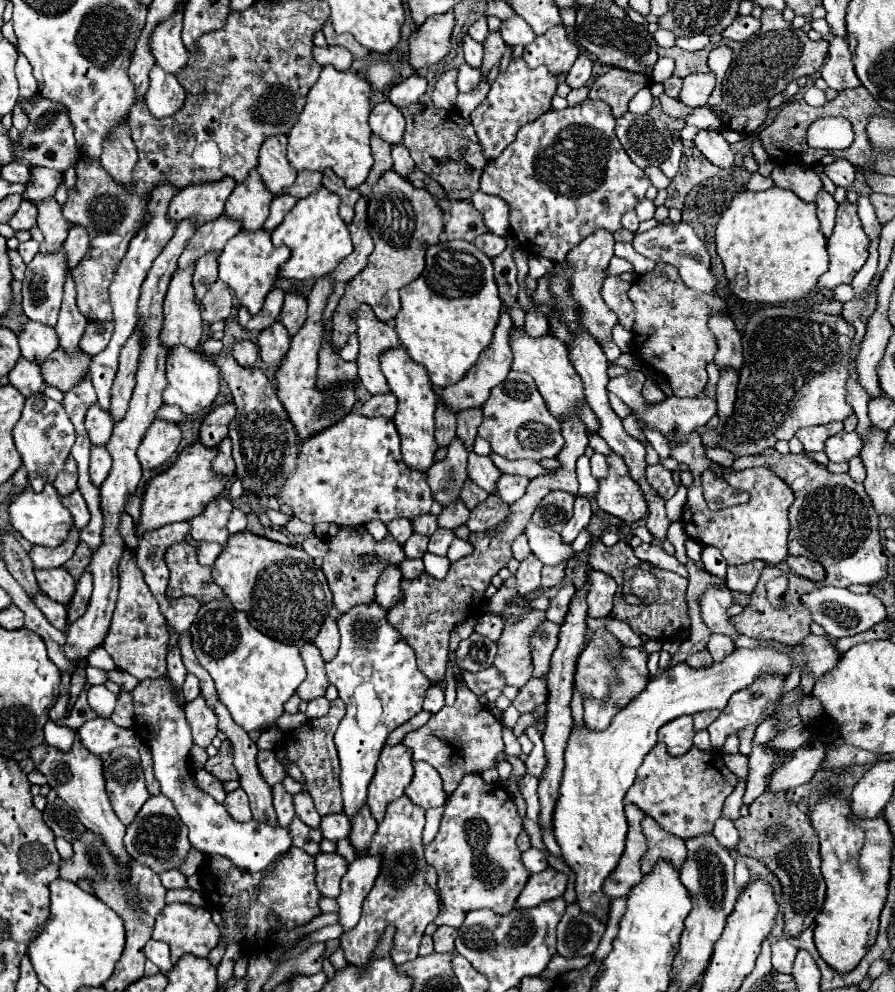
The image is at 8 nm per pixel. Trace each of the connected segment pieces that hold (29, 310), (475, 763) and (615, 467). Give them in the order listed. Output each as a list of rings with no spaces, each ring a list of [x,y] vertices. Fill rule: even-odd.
[[[60,250],[58,256],[36,254],[28,264],[22,280],[22,310],[30,320],[44,326],[56,324],[64,294],[62,284],[66,268],[64,250]]]
[[[464,684],[456,690],[454,706],[442,708],[422,728],[408,732],[404,744],[412,748],[414,760],[424,760],[440,772],[446,792],[454,792],[466,772],[482,772],[494,768],[498,764],[496,756],[504,752],[502,724],[488,708],[478,702],[478,696],[474,696],[474,692],[470,692]]]
[[[612,452],[606,456],[606,460],[608,476],[604,480],[598,480],[596,504],[600,506],[600,510],[624,522],[642,520],[646,516],[648,502],[640,484],[632,480],[622,456]]]

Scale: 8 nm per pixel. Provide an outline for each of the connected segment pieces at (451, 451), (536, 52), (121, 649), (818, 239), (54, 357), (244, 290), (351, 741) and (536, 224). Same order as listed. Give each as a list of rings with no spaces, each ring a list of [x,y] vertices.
[[[454,438],[452,444],[448,446],[448,456],[426,472],[432,496],[442,506],[446,506],[458,498],[458,492],[460,492],[464,480],[468,478],[466,476],[466,458],[468,458],[466,446],[462,444],[460,438]]]
[[[564,24],[550,28],[546,34],[536,36],[532,44],[524,48],[524,60],[530,68],[546,66],[554,74],[564,74],[578,58],[578,48],[568,40]]]
[[[126,548],[120,564],[118,564],[118,580],[120,580],[120,596],[118,606],[112,618],[110,632],[104,640],[104,650],[114,658],[116,666],[138,680],[156,680],[166,678],[166,654],[168,654],[168,628],[166,618],[160,612],[160,606],[152,592],[148,590],[142,570],[136,566],[136,556]]]
[[[772,186],[762,192],[744,190],[734,196],[730,208],[722,214],[716,226],[716,248],[724,262],[726,278],[732,292],[746,300],[758,304],[780,304],[788,300],[800,300],[816,286],[818,278],[828,270],[826,236],[820,232],[820,222],[816,216],[816,204],[808,204],[794,196],[794,192]]]
[[[54,350],[44,362],[40,362],[40,374],[44,384],[68,392],[72,384],[80,380],[80,376],[88,374],[88,364],[90,356],[86,356],[84,352],[66,356],[66,352],[62,350]]]
[[[240,230],[234,238],[228,240],[218,258],[220,278],[236,292],[240,304],[244,304],[250,310],[250,314],[256,314],[264,306],[264,298],[274,286],[274,280],[278,276],[278,266],[284,264],[288,258],[290,250],[286,246],[276,248],[266,230],[256,230],[256,232]]]
[[[358,604],[338,616],[338,630],[340,630],[340,648],[338,654],[326,662],[326,676],[332,686],[338,688],[340,700],[346,704],[346,716],[342,718],[336,734],[334,734],[334,744],[338,750],[340,758],[340,790],[344,798],[344,812],[348,818],[352,818],[358,808],[366,802],[366,792],[368,784],[374,776],[374,766],[378,762],[378,756],[386,744],[388,734],[414,718],[422,710],[422,700],[424,694],[430,686],[430,680],[418,670],[414,650],[408,646],[408,642],[400,636],[400,632],[388,622],[386,610],[378,604]]]
[[[590,98],[578,106],[550,110],[536,122],[522,126],[514,144],[508,146],[496,162],[488,162],[480,178],[480,190],[484,194],[494,194],[510,206],[510,232],[518,246],[526,254],[546,256],[552,262],[562,262],[570,248],[580,244],[598,228],[610,232],[622,228],[622,214],[632,210],[636,202],[646,196],[648,188],[650,180],[644,176],[642,168],[628,158],[614,134],[614,116],[610,106]]]

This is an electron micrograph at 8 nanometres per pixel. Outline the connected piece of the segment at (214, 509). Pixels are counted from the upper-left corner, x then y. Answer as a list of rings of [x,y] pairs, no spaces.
[[[228,498],[210,500],[206,510],[200,516],[190,520],[190,526],[192,526],[190,536],[198,542],[218,542],[224,546],[230,536],[226,530],[230,512],[232,512],[232,504]]]

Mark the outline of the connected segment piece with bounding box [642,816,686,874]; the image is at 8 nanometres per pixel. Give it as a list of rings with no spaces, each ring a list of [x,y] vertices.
[[[650,816],[642,820],[642,832],[646,836],[648,848],[642,856],[642,874],[648,874],[658,860],[670,860],[678,870],[686,860],[686,844],[682,838],[668,834],[664,828],[658,828]]]

